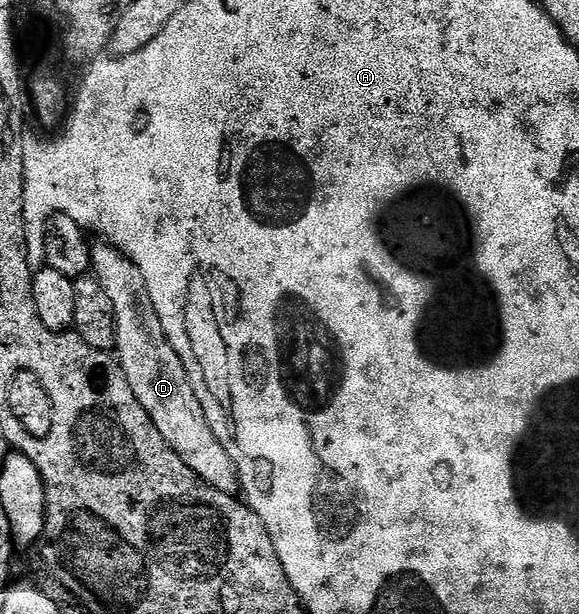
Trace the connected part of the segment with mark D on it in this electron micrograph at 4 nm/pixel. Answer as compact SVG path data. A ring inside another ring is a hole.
M106 241L96 242L92 246L91 265L93 277L101 289L109 293L109 301L113 301L114 354L129 381L129 389L133 389L133 397L141 401L141 409L149 413L153 425L157 425L157 433L165 437L173 453L177 453L177 457L181 457L181 461L185 461L185 465L189 465L189 469L193 469L201 481L213 485L213 489L221 489L221 493L235 495L240 490L239 471L213 433L181 357L177 357L177 349L173 349L169 337L165 337L165 329L161 329L161 317L157 317L157 309L153 309L141 269L137 269L114 245Z

